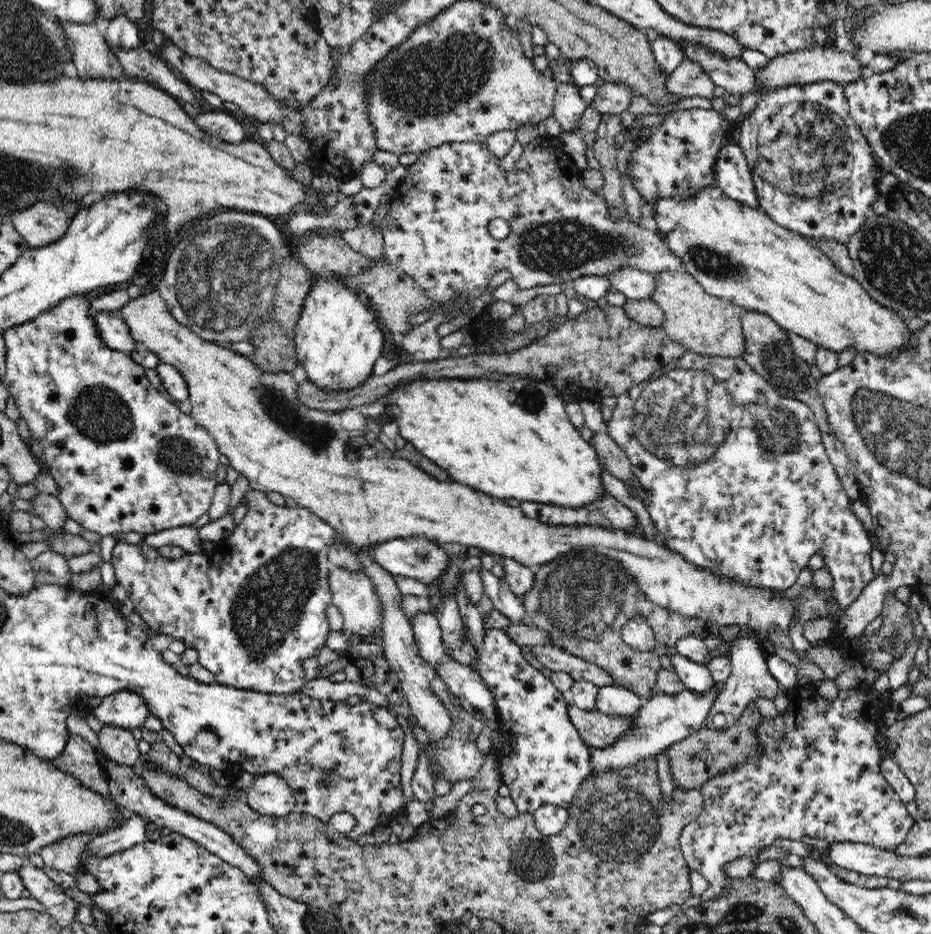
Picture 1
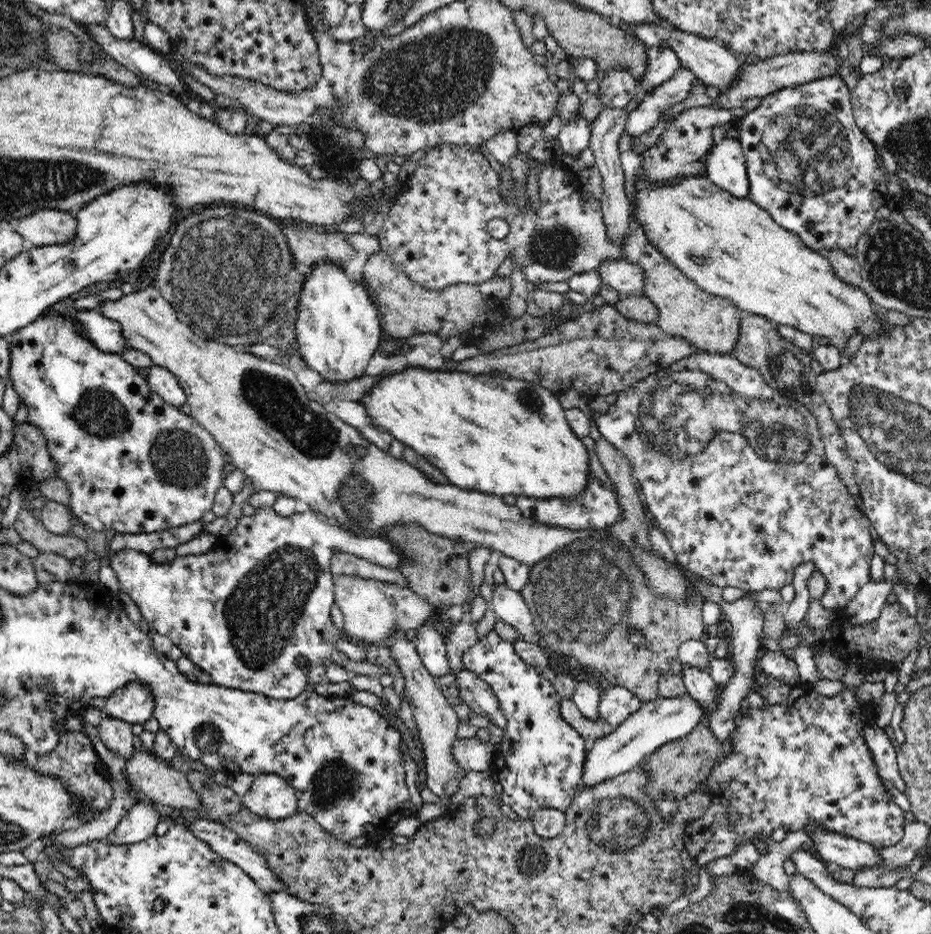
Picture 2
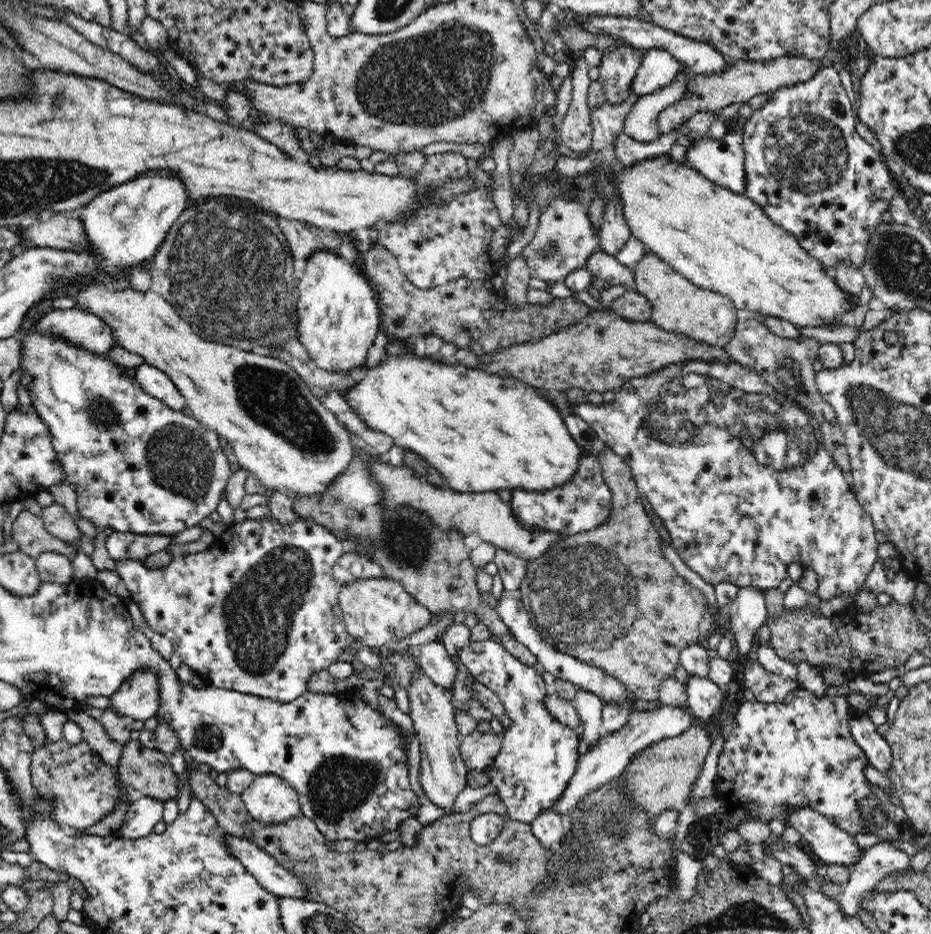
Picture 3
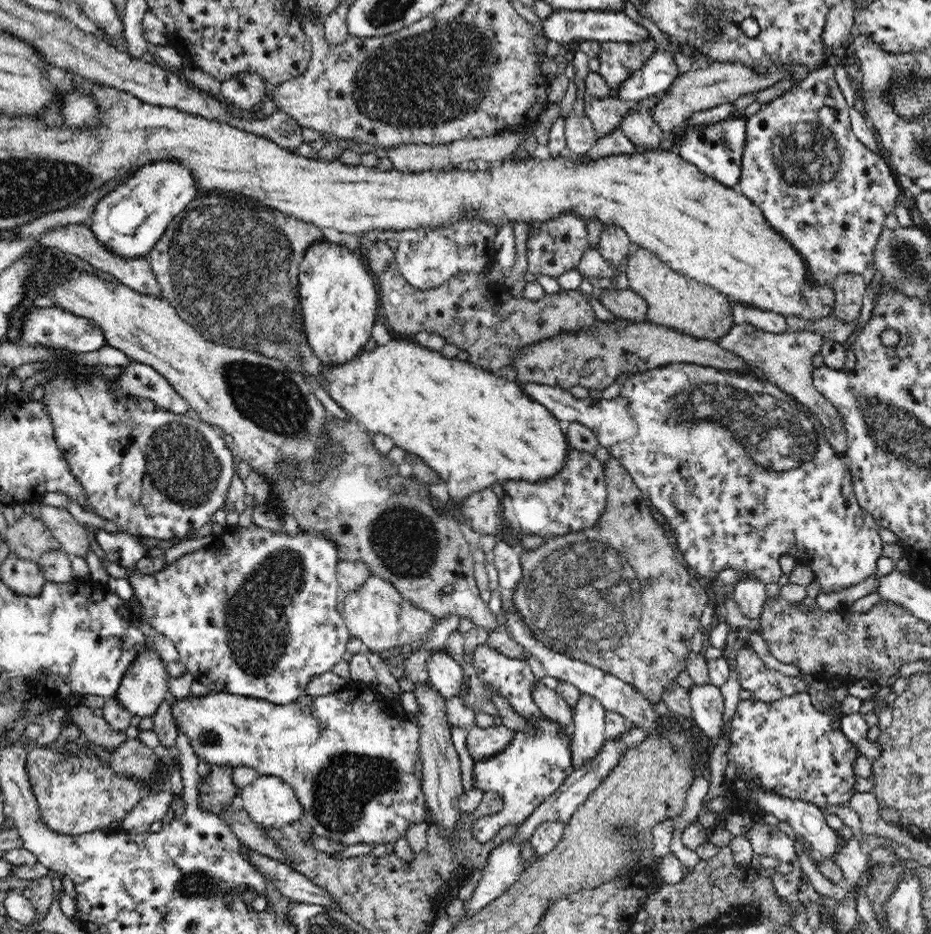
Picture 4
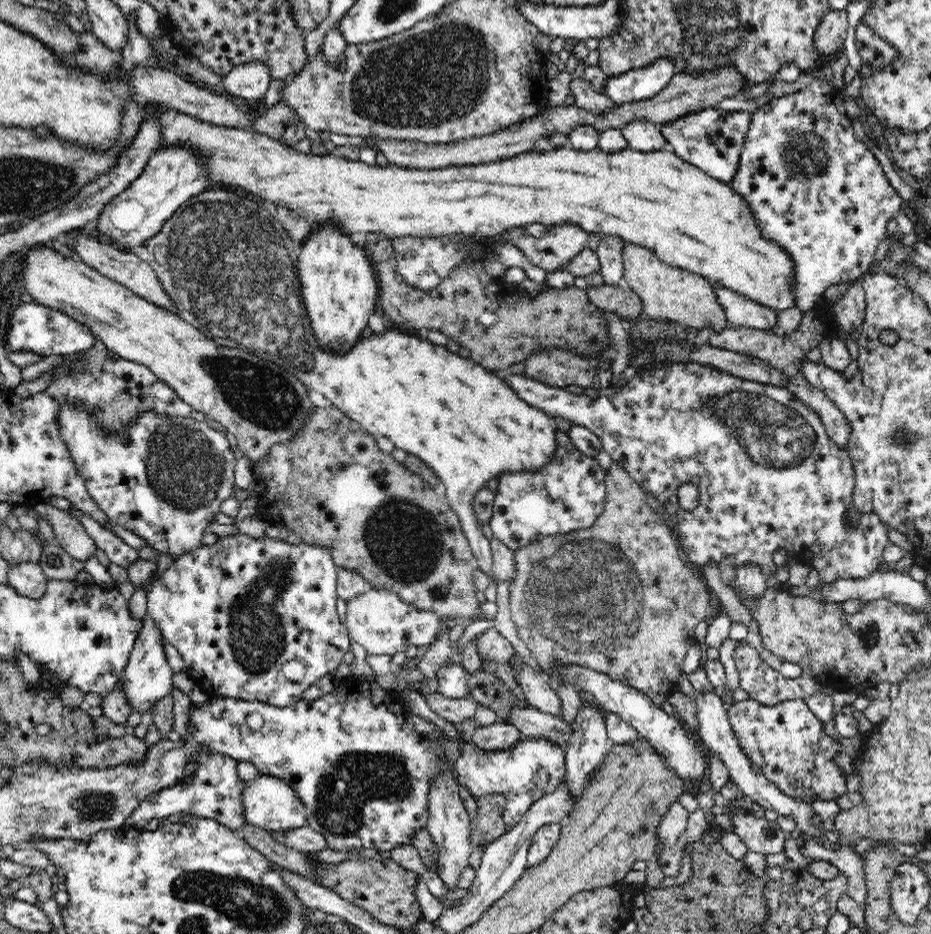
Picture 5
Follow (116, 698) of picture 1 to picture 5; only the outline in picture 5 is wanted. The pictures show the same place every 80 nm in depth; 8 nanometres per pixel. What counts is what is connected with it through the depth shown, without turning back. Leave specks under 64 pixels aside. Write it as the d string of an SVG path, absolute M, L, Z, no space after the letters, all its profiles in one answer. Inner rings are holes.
M148 614L142 621L130 658L121 676L121 688L124 689L124 698L128 701L132 710L145 714L150 712L156 702L171 692L174 673L167 662L164 649L166 640L163 638L160 629L156 628L156 624L153 624L153 620Z

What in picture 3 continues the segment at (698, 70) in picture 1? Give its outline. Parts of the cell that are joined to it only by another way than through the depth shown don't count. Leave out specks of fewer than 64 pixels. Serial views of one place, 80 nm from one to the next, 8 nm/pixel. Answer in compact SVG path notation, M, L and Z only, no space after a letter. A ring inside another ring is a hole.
M680 72L677 78L660 91L636 99L623 126L623 131L636 142L654 142L659 137L658 118L666 106L682 100L688 90L689 76Z

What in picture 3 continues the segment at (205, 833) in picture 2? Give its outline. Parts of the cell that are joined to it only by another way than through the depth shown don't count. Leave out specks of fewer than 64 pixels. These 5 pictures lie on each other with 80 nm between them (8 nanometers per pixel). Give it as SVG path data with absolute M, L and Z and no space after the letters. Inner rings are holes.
M224 832L222 834L226 849L232 851L234 858L246 867L254 878L268 890L268 892L278 896L291 896L308 900L308 893L305 892L304 882L294 873L284 869L274 857L265 853L246 838L238 838L233 834Z

